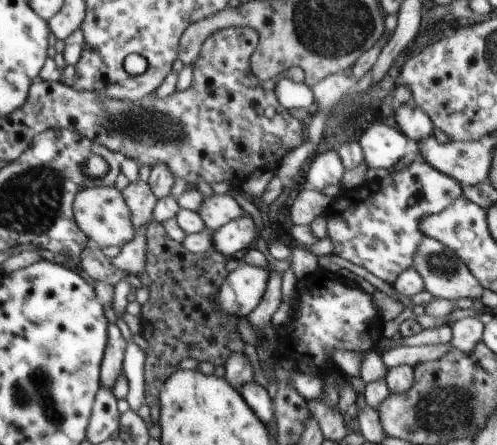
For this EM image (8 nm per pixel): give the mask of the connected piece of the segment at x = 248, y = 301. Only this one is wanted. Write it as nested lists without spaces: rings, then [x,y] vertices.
[[[248,265],[238,266],[229,272],[220,286],[217,301],[228,315],[238,319],[247,317],[258,306],[266,292],[269,271],[264,268]]]

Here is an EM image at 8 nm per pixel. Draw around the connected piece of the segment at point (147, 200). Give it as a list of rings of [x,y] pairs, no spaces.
[[[141,180],[131,182],[124,190],[121,190],[121,194],[130,208],[130,218],[135,230],[142,228],[146,222],[150,223],[154,206],[158,202],[150,185]]]

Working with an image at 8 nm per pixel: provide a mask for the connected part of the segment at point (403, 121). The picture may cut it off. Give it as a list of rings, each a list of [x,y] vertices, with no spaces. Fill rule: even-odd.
[[[414,103],[401,104],[395,107],[395,120],[400,131],[408,138],[420,142],[433,135],[433,122],[424,110]]]

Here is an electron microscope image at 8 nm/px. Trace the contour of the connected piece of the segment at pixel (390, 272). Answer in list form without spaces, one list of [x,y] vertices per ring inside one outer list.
[[[406,158],[404,163],[406,168],[402,168],[400,172],[394,172],[384,179],[371,181],[355,189],[344,188],[340,193],[333,193],[330,206],[323,214],[328,220],[327,237],[334,244],[333,254],[352,264],[363,266],[368,272],[391,285],[401,272],[412,266],[418,244],[425,236],[420,230],[420,220],[424,216],[442,212],[463,196],[463,186],[457,180],[432,168],[427,162],[410,162],[408,159]]]

